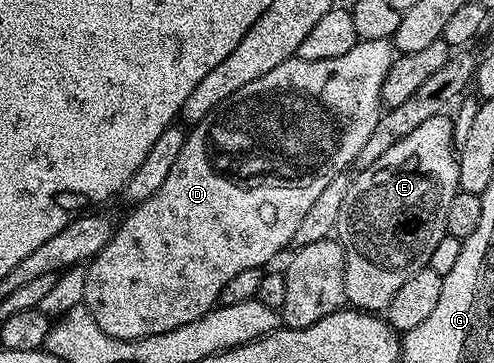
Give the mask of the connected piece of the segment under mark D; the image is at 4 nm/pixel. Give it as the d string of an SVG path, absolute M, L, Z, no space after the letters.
M360 40L358 44L353 46L353 50L349 50L349 54L341 54L341 58L325 58L321 62L309 62L292 58L281 62L281 66L269 70L269 74L261 74L261 78L257 78L254 82L249 82L249 86L241 86L241 90L237 90L237 94L233 94L233 98L225 98L225 102L221 102L221 106L217 106L217 110L213 110L208 114L200 124L194 125L187 132L187 141L185 146L181 146L181 155L177 157L177 162L173 162L173 170L169 170L169 175L165 177L165 182L157 190L157 194L153 194L153 198L145 198L145 202L134 205L130 209L131 213L124 218L116 227L115 235L111 241L105 246L105 250L101 250L95 255L94 260L86 265L87 277L85 278L85 290L83 303L87 305L87 309L93 314L93 318L97 318L97 326L101 326L101 330L105 330L105 334L109 334L113 338L125 338L126 340L140 340L149 334L165 334L165 330L177 330L177 326L185 326L185 322L193 322L193 318L201 318L201 314L205 314L210 308L219 304L219 295L221 290L225 290L225 282L229 282L229 278L233 278L241 270L253 270L254 268L263 268L267 263L282 250L286 244L290 245L294 241L297 234L297 226L301 226L301 221L305 219L305 213L313 207L313 202L325 191L325 186L329 186L329 182L333 182L333 178L344 175L348 171L347 167L355 164L355 159L361 153L361 146L365 146L365 142L369 138L369 134L373 134L373 126L377 126L381 115L381 82L385 82L385 74L389 70L389 66L394 62L396 53L393 51L391 40Z

